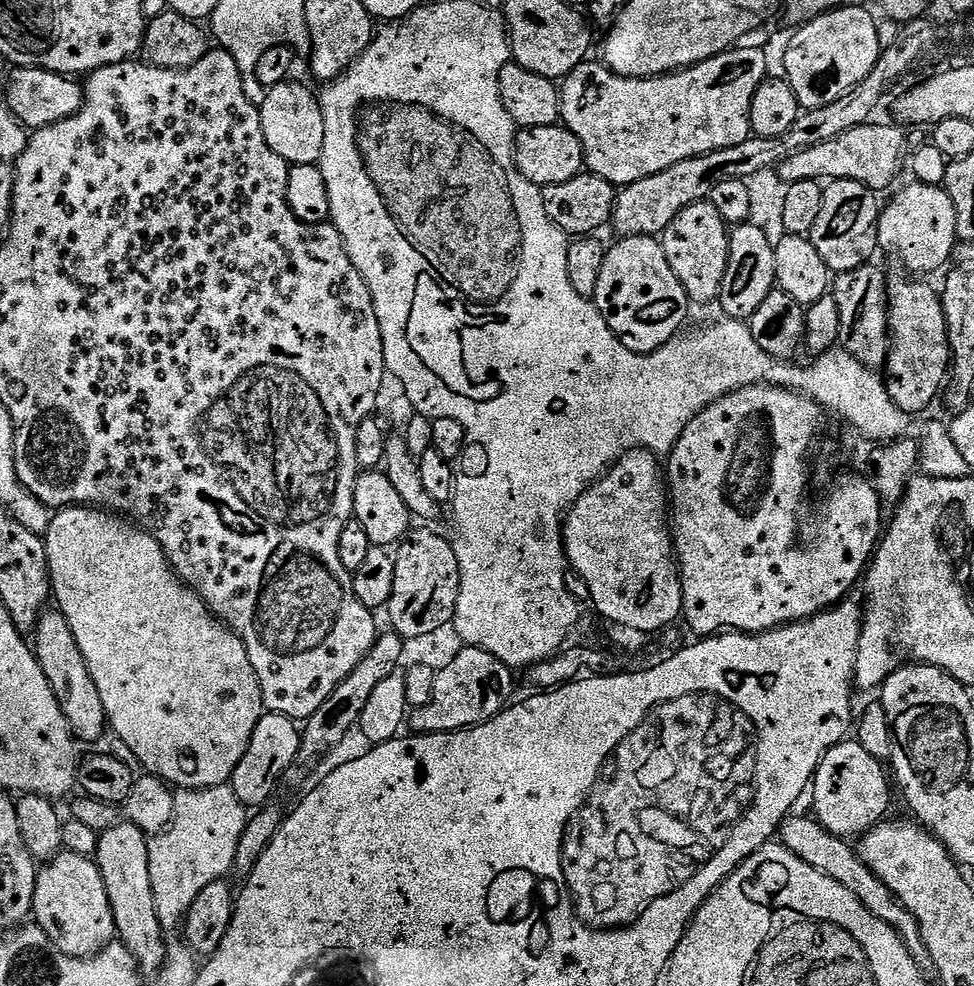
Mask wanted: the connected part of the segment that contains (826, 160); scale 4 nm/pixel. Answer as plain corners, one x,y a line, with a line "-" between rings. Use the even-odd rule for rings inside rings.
869,122
854,126
854,130
846,130
846,134
838,134
838,138
830,138
830,142
818,142
818,146
810,146
783,160
778,165
780,177
788,185
807,180
849,180
877,194
883,193
883,188
895,182
900,172
900,163
906,160
905,129
893,124

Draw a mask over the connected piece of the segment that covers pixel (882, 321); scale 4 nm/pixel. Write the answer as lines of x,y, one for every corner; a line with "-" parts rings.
869,262
835,277
830,288
838,302
838,318
842,321
839,347
868,368
883,369
888,362
888,276

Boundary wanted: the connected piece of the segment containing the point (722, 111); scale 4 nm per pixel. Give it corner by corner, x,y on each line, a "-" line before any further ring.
736,46
727,52
711,56
706,62
698,62
693,68
681,68
679,72
667,72
665,76
647,76
639,80
633,76
619,76
616,72
609,70
608,65
603,62
585,62
569,75
565,76
559,85
560,90
560,120
563,127
572,131
582,142
584,151
584,162
587,171
594,176
606,178
606,182
617,186
627,186
634,182
642,182
642,178
650,178
654,174
662,174
662,170
670,170
670,166
678,166
678,162
686,162
695,156
705,156
718,150
726,150
730,146
738,146
746,142
748,137
753,135
750,126
750,104
758,86
769,75
768,56
760,48
744,48
745,46

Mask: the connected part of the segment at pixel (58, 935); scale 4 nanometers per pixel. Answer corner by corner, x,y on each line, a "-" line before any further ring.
61,851
60,855
47,861
36,873
32,911
35,923
51,938
53,949
67,956
94,956
117,939
114,914
110,910
110,898
106,894
106,882
102,882
102,874
95,859
87,856

